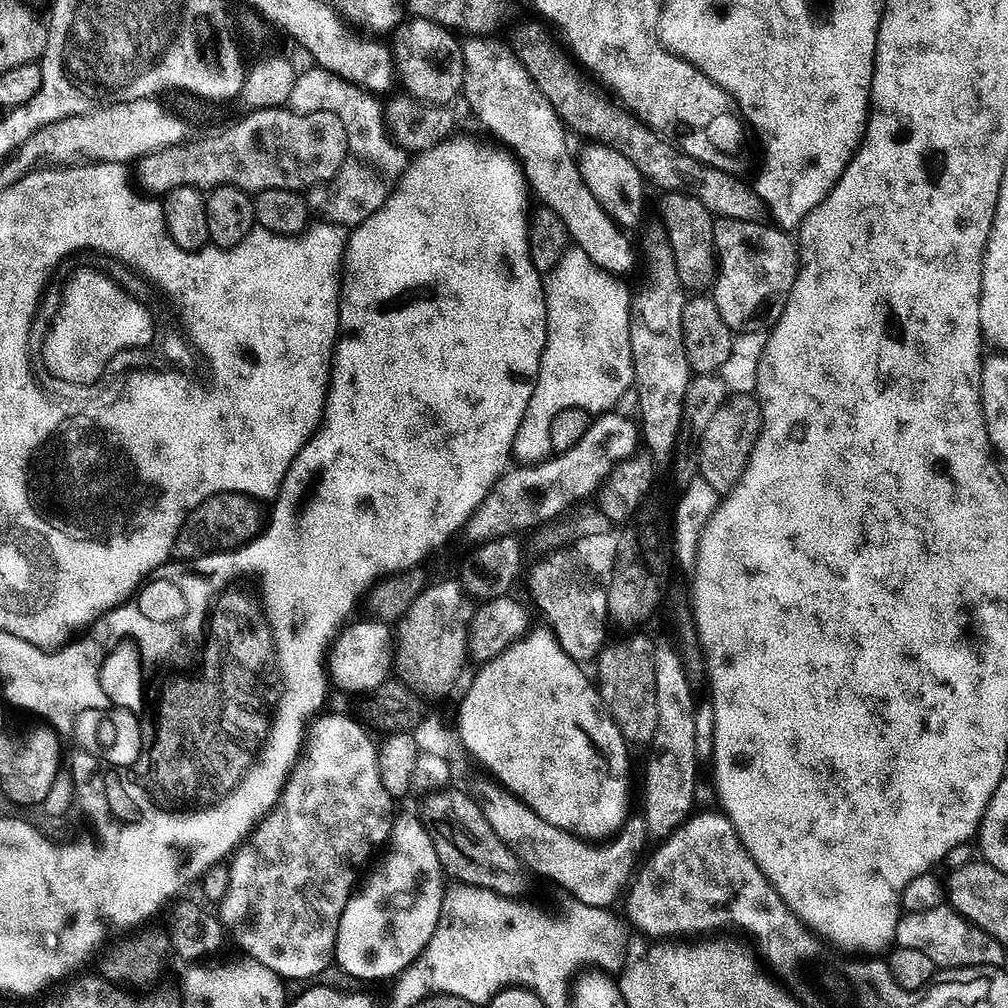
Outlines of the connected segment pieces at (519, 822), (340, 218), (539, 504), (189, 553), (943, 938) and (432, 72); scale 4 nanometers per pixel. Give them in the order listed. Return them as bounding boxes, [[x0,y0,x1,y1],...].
[[471,775,646,908],[287,66,410,230],[466,410,638,542],[175,492,266,562],[896,906,1005,970],[390,18,464,105]]

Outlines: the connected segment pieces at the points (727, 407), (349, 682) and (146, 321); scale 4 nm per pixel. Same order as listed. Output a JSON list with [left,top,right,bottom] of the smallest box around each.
[[698,395,760,494],[326,618,394,694],[38,270,158,384]]

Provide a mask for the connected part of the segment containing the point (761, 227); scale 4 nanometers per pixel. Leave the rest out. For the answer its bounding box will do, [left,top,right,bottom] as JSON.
[710,216,800,333]

